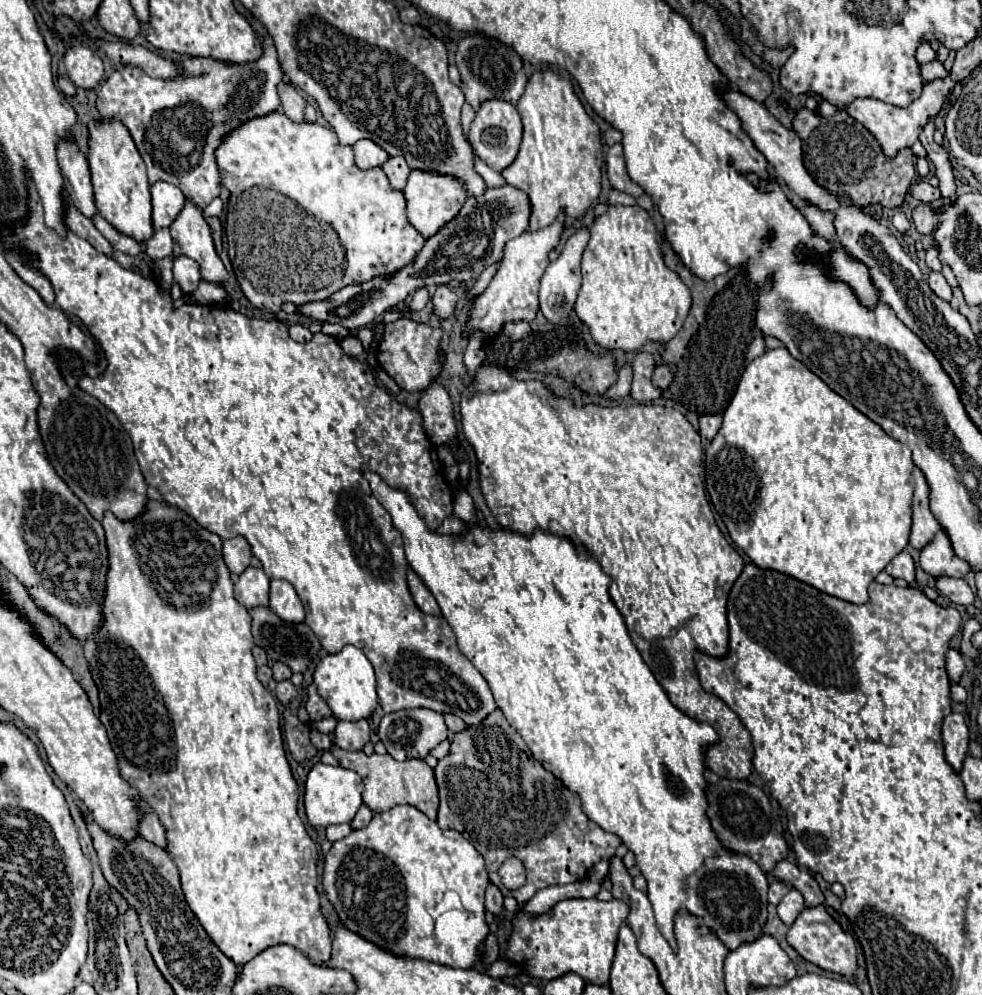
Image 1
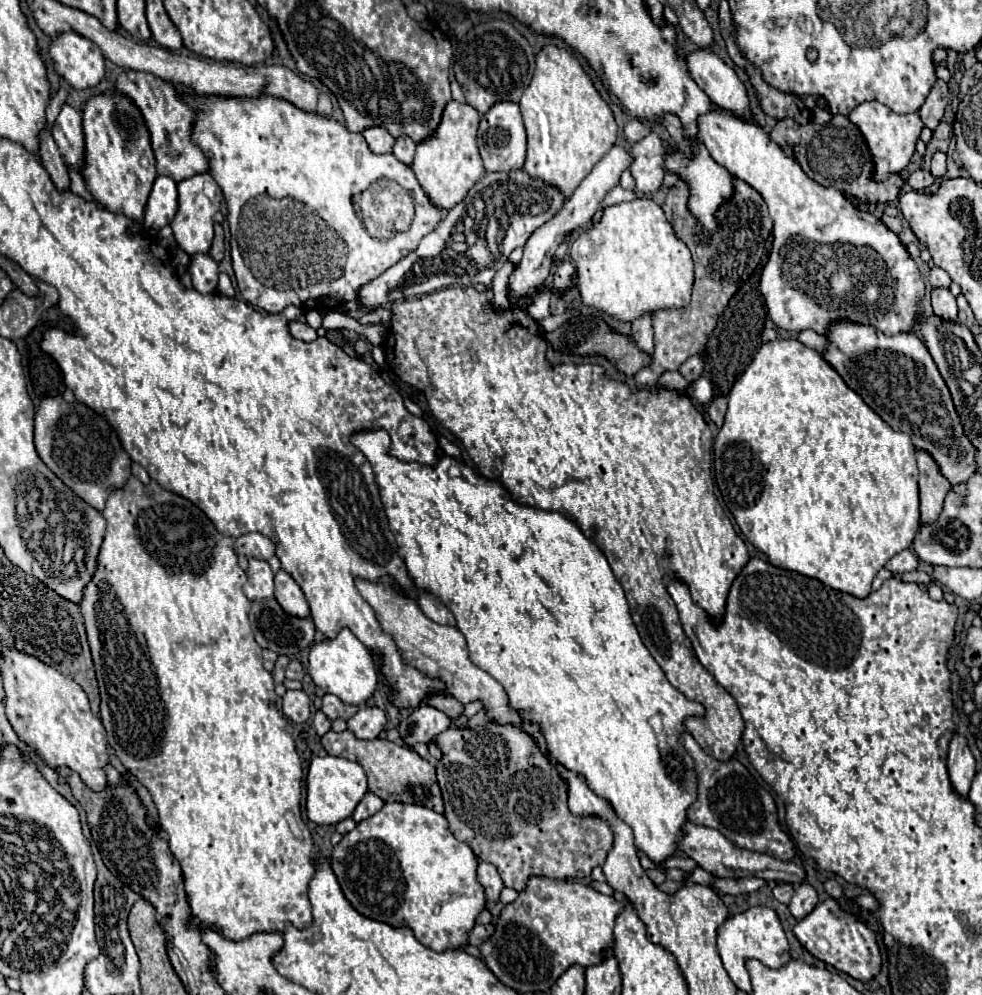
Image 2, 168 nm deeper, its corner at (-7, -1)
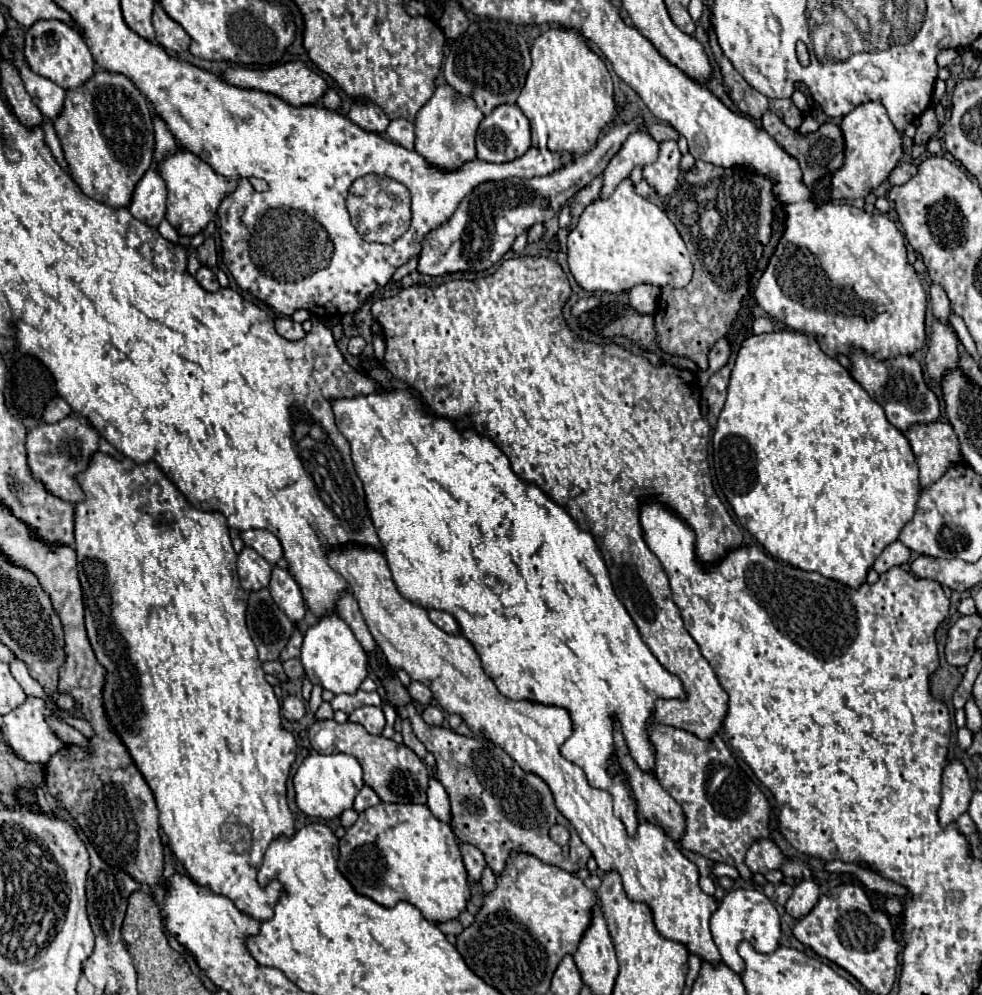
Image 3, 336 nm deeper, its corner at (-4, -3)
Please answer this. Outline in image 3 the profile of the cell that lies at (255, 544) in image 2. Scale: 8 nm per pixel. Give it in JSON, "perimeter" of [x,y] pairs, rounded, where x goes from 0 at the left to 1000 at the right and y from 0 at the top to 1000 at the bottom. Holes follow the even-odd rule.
{"perimeter":[[[251,533],[251,535],[244,535],[244,541],[248,549],[259,551],[275,567],[281,567],[287,561],[287,549],[283,541],[273,533]]]}

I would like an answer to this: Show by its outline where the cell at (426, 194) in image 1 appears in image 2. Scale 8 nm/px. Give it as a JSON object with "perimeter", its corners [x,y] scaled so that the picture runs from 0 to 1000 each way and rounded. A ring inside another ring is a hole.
{"perimeter":[[[457,101],[453,105],[445,131],[441,133],[441,139],[433,139],[433,143],[425,145],[419,169],[423,171],[425,181],[439,203],[451,211],[457,211],[465,203],[469,203],[478,189],[494,175],[494,167],[486,149],[486,129],[488,113],[474,103]]]}

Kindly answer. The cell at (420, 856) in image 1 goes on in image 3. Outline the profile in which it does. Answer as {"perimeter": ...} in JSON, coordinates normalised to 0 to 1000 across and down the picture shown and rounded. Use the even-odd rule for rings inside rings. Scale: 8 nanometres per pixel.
{"perimeter":[[[387,806],[371,814],[346,844],[344,874],[363,898],[391,913],[415,907],[440,929],[464,925],[479,905],[477,878],[464,840],[458,828],[446,824],[430,808]]]}

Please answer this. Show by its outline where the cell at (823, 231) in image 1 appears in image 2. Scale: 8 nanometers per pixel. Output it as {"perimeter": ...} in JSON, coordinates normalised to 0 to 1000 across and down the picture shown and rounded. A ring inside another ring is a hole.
{"perimeter":[[[732,107],[710,119],[710,141],[722,151],[722,157],[732,167],[740,169],[748,179],[765,185],[783,207],[783,215],[789,223],[789,241],[775,275],[773,291],[779,302],[781,316],[791,326],[791,330],[803,334],[826,330],[838,336],[844,332],[844,324],[852,324],[852,320],[865,320],[865,324],[885,326],[899,336],[909,338],[926,334],[932,328],[936,306],[942,297],[942,283],[913,235],[907,233],[895,219],[869,207],[854,191],[828,183],[816,171],[812,161],[803,157],[793,145],[789,145],[773,125],[753,119]]]}

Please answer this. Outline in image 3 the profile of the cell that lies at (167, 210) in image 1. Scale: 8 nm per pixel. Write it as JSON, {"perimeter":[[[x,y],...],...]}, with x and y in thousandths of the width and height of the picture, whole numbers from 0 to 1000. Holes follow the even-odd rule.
{"perimeter":[[[153,169],[138,185],[132,203],[132,215],[147,225],[159,229],[169,215],[169,195],[171,191],[165,177],[157,169]]]}

